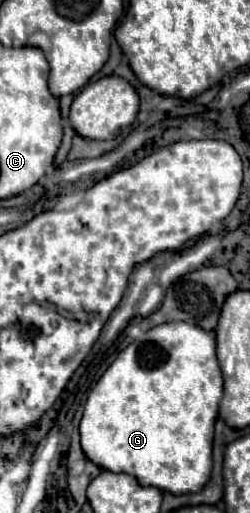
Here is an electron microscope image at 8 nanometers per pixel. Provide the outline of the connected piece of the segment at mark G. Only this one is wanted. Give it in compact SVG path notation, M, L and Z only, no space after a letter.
M192 323L156 325L118 353L114 363L90 391L80 421L82 451L92 463L112 473L126 473L142 487L158 487L172 495L198 493L212 473L212 437L222 399L222 371L216 357L216 334Z

